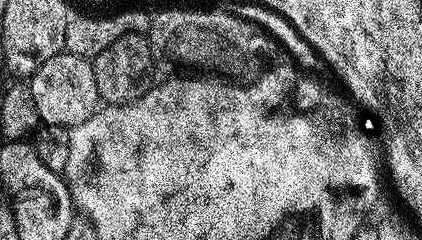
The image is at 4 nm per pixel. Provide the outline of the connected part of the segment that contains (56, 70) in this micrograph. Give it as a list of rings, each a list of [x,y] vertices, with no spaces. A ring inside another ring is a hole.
[[[69,52],[53,55],[29,79],[33,103],[37,103],[37,115],[43,125],[60,125],[71,130],[73,126],[85,123],[100,108],[95,66],[86,57]]]

